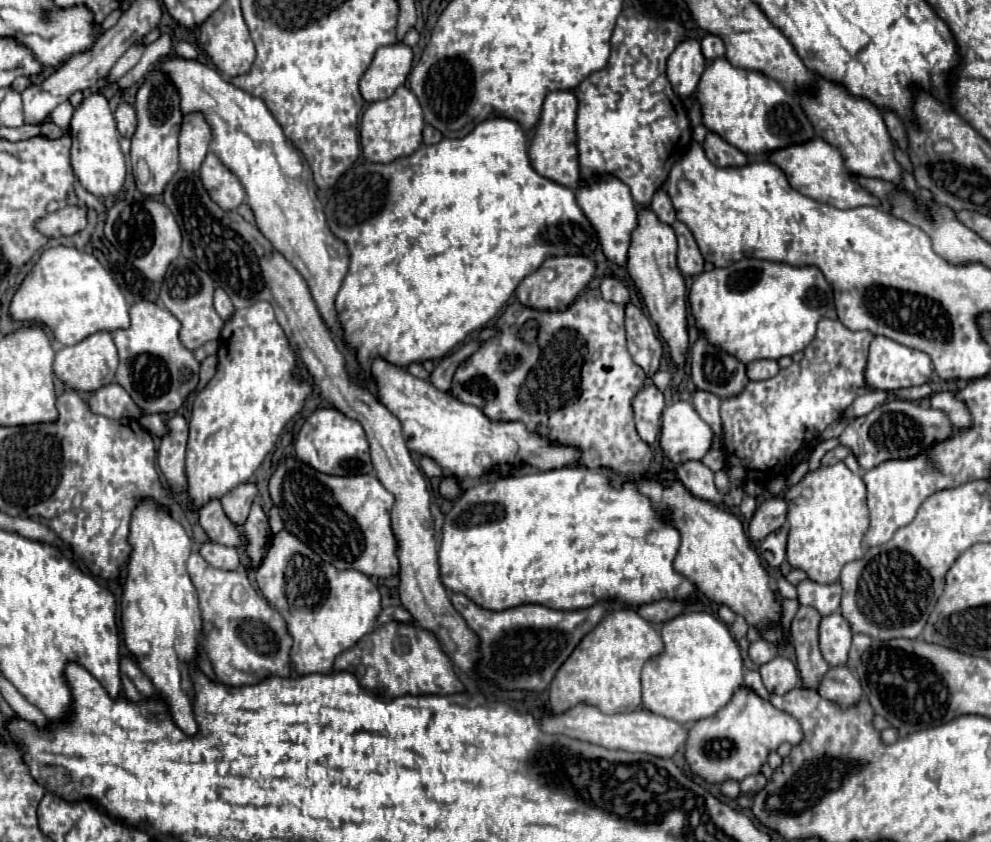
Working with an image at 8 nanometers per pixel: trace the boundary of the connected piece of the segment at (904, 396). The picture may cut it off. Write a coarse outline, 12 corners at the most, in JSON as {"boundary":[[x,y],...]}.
{"boundary":[[929,384],[889,390],[901,400],[923,400],[931,394]]}

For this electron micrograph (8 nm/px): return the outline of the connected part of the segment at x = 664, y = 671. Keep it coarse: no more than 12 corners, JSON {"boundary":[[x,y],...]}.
{"boundary":[[685,612],[643,666],[643,706],[679,724],[745,686],[723,620]]}

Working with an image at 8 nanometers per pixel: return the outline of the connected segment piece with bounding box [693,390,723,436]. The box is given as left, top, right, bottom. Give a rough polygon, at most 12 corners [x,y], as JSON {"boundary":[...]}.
{"boundary":[[697,390],[693,408],[723,436],[719,416],[721,400],[711,392]]}

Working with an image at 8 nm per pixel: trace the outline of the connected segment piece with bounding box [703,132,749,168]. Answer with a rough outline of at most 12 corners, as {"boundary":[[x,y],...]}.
{"boundary":[[709,132],[703,148],[721,168],[745,166],[747,154]]}

